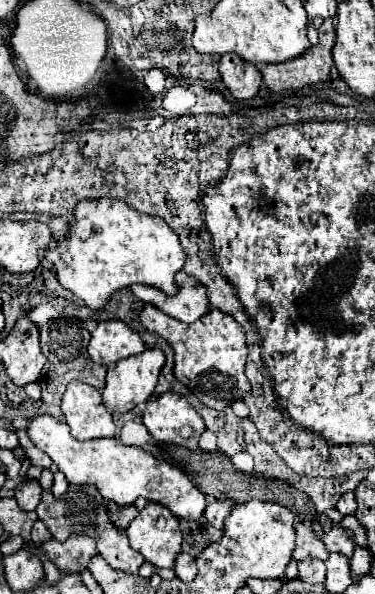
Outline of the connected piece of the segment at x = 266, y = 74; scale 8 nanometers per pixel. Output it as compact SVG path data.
M325 20L319 28L319 44L311 46L299 60L287 64L269 64L261 70L267 88L275 92L301 90L309 84L329 80L329 70L333 66L331 50L335 44L333 20Z

